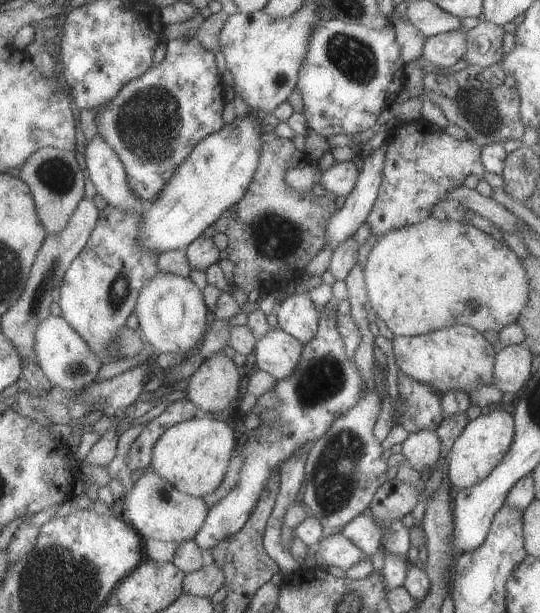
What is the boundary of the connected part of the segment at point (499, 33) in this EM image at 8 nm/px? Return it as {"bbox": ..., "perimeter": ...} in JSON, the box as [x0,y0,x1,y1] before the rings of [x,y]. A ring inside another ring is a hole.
{"bbox":[463,18,506,69],"perimeter":[[[484,18],[466,34],[466,53],[463,60],[471,66],[484,69],[500,63],[503,58],[503,35],[506,33],[503,26],[494,25]]]}

